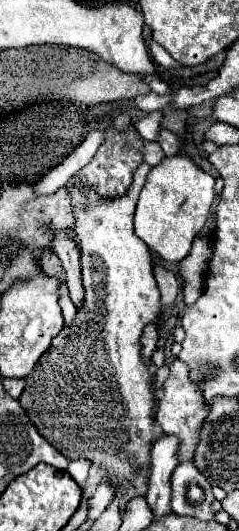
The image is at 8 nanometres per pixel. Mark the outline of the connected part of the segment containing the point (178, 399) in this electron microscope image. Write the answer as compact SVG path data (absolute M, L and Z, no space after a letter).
M175 359L171 365L171 375L169 379L163 383L163 391L159 397L159 405L157 405L157 423L161 425L163 433L167 435L177 435L181 439L181 449L179 449L179 457L181 461L191 461L193 459L193 449L199 441L199 427L201 421L205 419L205 399L203 399L203 387L195 381L191 381L189 375L189 367Z

